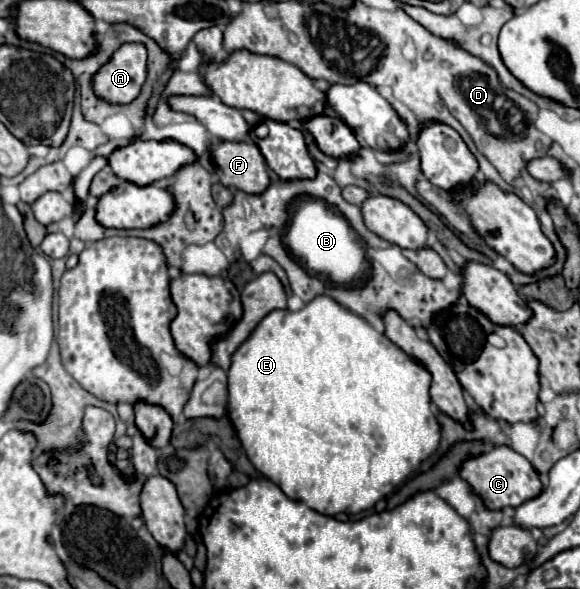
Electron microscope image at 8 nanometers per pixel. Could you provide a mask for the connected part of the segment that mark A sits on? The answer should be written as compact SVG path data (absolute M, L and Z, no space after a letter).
M122 43L92 75L94 95L112 105L130 105L148 77L148 51L144 43Z

